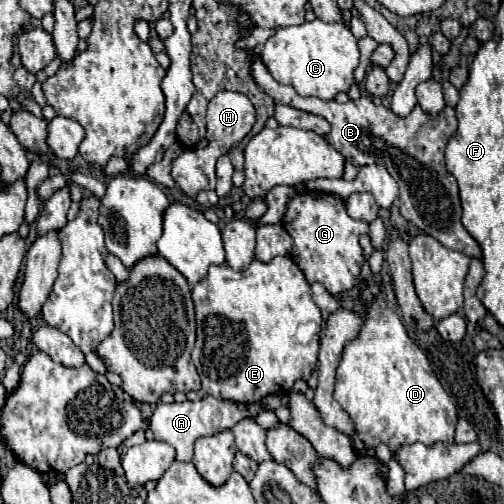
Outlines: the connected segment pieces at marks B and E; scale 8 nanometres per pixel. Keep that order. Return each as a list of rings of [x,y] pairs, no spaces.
[[[258,57],[252,63],[252,75],[258,87],[266,91],[276,103],[284,103],[294,109],[324,117],[330,123],[328,143],[338,153],[342,153],[346,161],[356,167],[362,167],[366,163],[382,163],[400,187],[400,213],[404,215],[404,219],[412,221],[418,229],[438,239],[444,247],[466,253],[470,257],[480,257],[478,243],[460,223],[462,207],[458,199],[456,179],[444,167],[444,149],[448,139],[456,131],[454,107],[446,105],[436,117],[430,117],[416,105],[404,121],[396,121],[396,115],[390,109],[368,97],[360,97],[356,101],[350,99],[346,103],[300,97],[292,87],[274,81]]]
[[[290,255],[276,257],[270,263],[252,261],[244,271],[224,265],[212,265],[208,275],[192,287],[196,305],[196,349],[202,357],[192,357],[202,379],[202,393],[236,403],[256,403],[272,393],[286,393],[298,379],[308,379],[318,363],[318,343],[302,345],[296,339],[300,323],[320,323],[320,309],[312,301],[310,285]]]

